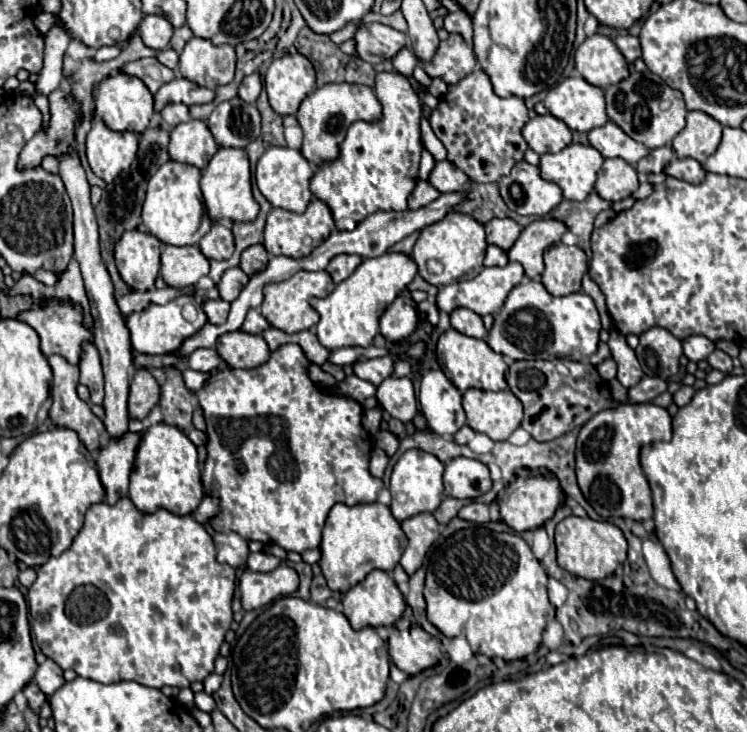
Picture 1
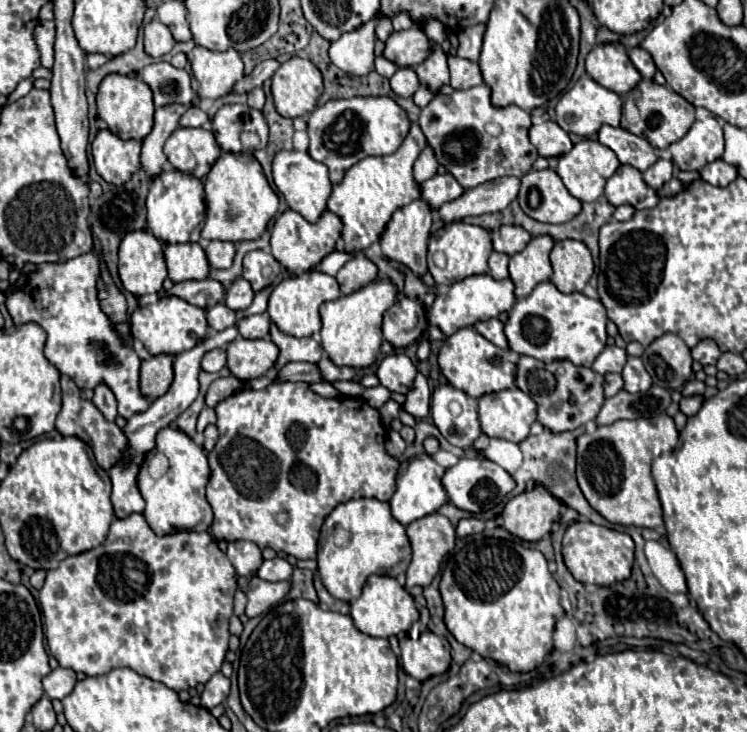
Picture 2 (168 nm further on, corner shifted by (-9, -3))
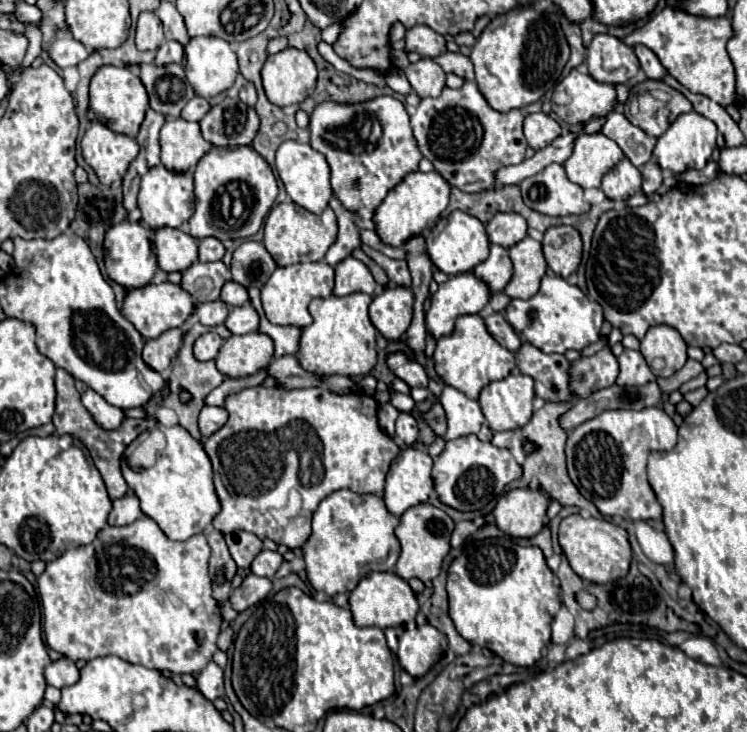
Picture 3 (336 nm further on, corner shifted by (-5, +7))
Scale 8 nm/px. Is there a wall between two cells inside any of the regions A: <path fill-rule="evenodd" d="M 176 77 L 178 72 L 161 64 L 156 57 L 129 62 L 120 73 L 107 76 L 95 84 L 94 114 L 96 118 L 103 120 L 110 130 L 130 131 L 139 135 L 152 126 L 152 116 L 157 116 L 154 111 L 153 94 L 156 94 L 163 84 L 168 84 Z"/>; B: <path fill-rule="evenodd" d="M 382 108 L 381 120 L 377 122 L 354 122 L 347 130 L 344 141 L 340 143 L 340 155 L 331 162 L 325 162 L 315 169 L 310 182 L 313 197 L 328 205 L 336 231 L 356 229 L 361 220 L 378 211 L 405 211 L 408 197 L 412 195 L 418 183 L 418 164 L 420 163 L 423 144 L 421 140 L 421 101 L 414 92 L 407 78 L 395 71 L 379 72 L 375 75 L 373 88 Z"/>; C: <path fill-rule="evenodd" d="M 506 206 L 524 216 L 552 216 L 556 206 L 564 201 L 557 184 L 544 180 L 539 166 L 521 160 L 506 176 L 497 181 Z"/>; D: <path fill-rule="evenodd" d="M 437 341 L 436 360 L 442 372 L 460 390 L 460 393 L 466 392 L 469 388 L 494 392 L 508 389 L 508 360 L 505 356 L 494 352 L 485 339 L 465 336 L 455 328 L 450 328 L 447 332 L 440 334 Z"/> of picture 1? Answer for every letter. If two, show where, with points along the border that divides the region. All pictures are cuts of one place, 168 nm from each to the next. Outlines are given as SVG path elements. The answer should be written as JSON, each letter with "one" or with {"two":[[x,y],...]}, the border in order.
{"A":{"two":[[123,72],[138,78],[152,94]]},"B":"one","C":"one","D":"one"}

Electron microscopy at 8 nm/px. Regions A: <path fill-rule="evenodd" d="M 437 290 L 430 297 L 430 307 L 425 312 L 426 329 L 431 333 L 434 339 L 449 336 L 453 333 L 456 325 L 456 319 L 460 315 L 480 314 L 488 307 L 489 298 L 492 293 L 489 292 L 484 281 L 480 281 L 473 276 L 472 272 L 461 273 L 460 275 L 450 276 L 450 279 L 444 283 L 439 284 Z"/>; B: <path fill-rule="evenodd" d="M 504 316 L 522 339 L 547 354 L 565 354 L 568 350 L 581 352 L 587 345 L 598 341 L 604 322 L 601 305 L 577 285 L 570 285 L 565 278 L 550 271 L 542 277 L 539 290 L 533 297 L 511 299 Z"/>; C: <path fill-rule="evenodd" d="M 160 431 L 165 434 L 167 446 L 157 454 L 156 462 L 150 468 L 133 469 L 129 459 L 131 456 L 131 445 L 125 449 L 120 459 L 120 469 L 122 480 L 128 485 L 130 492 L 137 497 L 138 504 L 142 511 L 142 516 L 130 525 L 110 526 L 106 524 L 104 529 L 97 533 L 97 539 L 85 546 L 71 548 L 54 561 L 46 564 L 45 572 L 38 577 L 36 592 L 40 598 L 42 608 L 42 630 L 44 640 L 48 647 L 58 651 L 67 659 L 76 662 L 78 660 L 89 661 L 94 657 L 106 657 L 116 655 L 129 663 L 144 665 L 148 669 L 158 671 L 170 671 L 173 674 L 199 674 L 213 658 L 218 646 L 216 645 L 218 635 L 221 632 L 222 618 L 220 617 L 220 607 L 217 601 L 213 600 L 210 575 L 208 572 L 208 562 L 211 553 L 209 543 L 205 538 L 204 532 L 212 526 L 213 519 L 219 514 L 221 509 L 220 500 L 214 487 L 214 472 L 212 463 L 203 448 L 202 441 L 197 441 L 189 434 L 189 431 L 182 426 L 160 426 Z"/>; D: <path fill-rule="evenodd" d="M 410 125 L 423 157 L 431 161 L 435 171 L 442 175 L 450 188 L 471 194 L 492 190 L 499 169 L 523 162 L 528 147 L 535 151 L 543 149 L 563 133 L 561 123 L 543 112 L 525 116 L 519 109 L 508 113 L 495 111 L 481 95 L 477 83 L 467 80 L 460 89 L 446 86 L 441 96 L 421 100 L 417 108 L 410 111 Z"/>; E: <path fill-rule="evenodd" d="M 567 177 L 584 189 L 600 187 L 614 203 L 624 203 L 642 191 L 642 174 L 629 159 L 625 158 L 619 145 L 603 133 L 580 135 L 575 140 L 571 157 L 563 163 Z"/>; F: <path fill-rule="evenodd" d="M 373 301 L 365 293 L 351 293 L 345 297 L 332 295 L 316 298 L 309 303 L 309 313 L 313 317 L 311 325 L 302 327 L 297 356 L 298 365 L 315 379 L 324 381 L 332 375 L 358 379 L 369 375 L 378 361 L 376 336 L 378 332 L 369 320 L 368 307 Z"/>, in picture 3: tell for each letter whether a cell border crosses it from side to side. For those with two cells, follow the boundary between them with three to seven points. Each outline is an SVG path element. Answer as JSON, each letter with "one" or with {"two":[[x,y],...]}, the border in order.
{"A":"one","B":"one","C":{"two":[[143,515],[148,516],[173,540],[184,540],[198,532],[203,533]]},"D":{"two":[[524,115],[522,132],[528,146]]},"E":{"two":[[624,158],[602,177],[600,186]]},"F":"one"}

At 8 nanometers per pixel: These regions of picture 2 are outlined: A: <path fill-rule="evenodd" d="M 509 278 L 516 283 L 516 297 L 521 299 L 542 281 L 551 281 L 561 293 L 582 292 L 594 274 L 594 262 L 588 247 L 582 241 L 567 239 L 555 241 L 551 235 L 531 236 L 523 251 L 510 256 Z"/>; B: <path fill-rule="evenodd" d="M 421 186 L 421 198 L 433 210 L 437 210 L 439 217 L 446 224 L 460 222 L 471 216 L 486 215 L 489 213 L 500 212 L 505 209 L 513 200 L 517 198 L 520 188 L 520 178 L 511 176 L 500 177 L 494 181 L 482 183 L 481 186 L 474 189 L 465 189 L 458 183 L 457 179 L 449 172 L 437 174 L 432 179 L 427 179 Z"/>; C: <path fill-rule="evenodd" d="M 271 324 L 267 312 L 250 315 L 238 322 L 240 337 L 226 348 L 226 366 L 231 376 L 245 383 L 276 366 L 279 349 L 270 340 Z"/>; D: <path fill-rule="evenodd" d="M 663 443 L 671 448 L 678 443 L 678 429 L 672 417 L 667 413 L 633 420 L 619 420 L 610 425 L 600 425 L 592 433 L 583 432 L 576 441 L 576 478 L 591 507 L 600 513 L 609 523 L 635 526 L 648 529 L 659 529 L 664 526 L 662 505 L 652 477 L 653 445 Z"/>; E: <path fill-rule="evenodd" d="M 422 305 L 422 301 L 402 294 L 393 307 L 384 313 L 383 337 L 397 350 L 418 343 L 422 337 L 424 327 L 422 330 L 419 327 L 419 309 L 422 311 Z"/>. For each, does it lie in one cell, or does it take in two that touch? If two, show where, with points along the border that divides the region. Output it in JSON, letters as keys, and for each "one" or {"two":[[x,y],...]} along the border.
{"A":{"two":[[555,241],[549,253],[552,271],[550,279]]},"B":{"two":[[465,189],[458,197],[443,202],[437,209]]},"C":{"two":[[240,336],[252,339],[267,338],[269,340]]},"D":"one","E":"one"}

